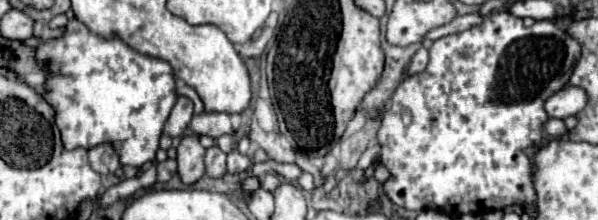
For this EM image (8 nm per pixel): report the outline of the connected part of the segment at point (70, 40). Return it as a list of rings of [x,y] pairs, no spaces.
[[[76,18],[68,22],[66,34],[62,38],[40,42],[36,58],[40,62],[48,60],[50,64],[52,76],[48,80],[48,94],[44,98],[56,108],[56,124],[62,132],[62,142],[66,150],[74,150],[78,146],[92,148],[102,142],[112,142],[116,152],[120,154],[122,164],[142,166],[154,160],[164,122],[176,102],[176,78],[168,62],[144,56],[118,38],[104,40],[92,34]]]

